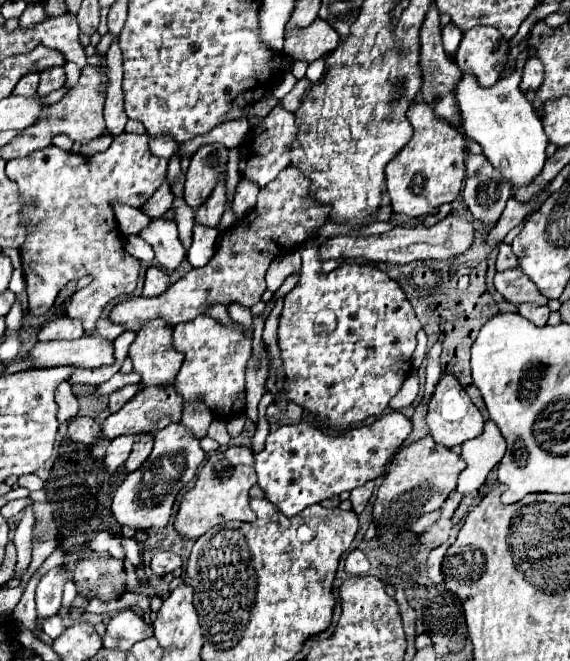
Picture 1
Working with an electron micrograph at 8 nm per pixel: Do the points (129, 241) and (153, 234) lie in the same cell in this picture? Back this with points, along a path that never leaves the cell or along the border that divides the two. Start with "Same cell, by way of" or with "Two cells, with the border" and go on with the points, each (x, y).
Two cells, with the border (138, 235), (141, 239), (144, 239), (150, 246), (152, 246), (153, 253), (155, 253), (154, 262)

